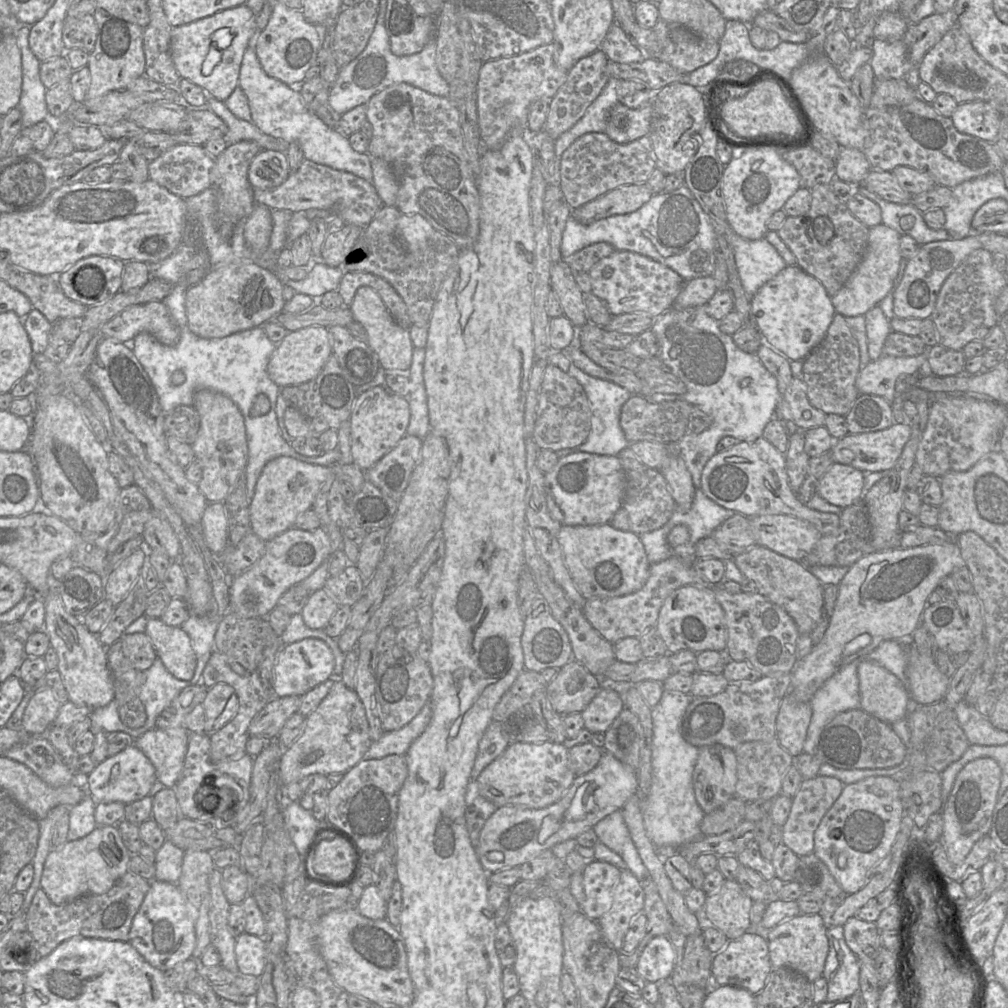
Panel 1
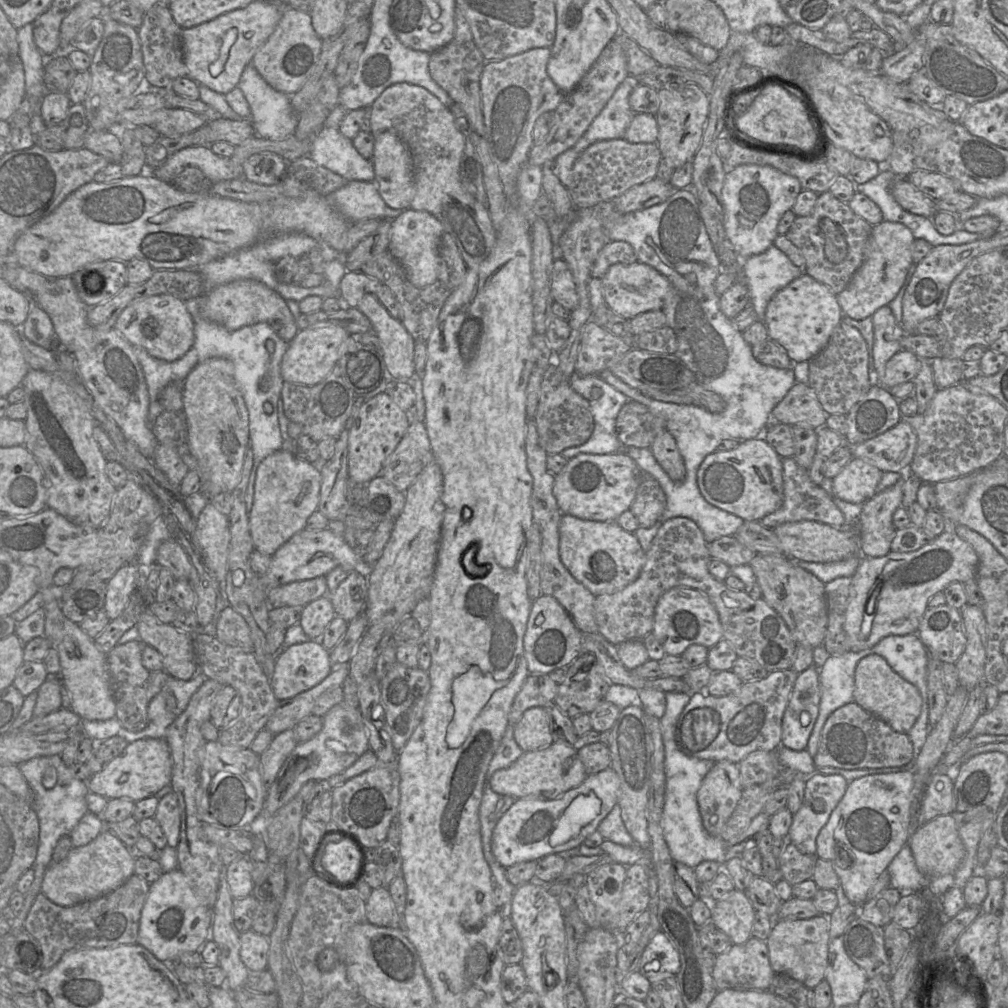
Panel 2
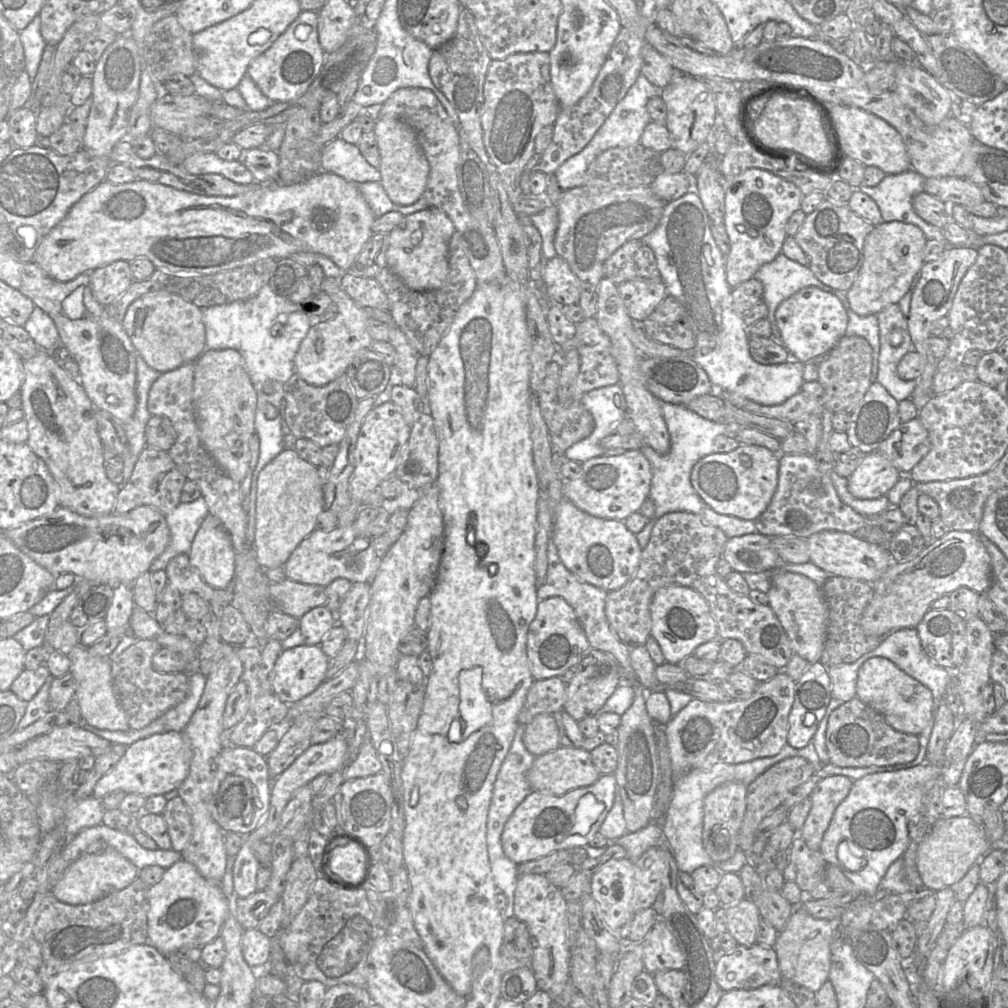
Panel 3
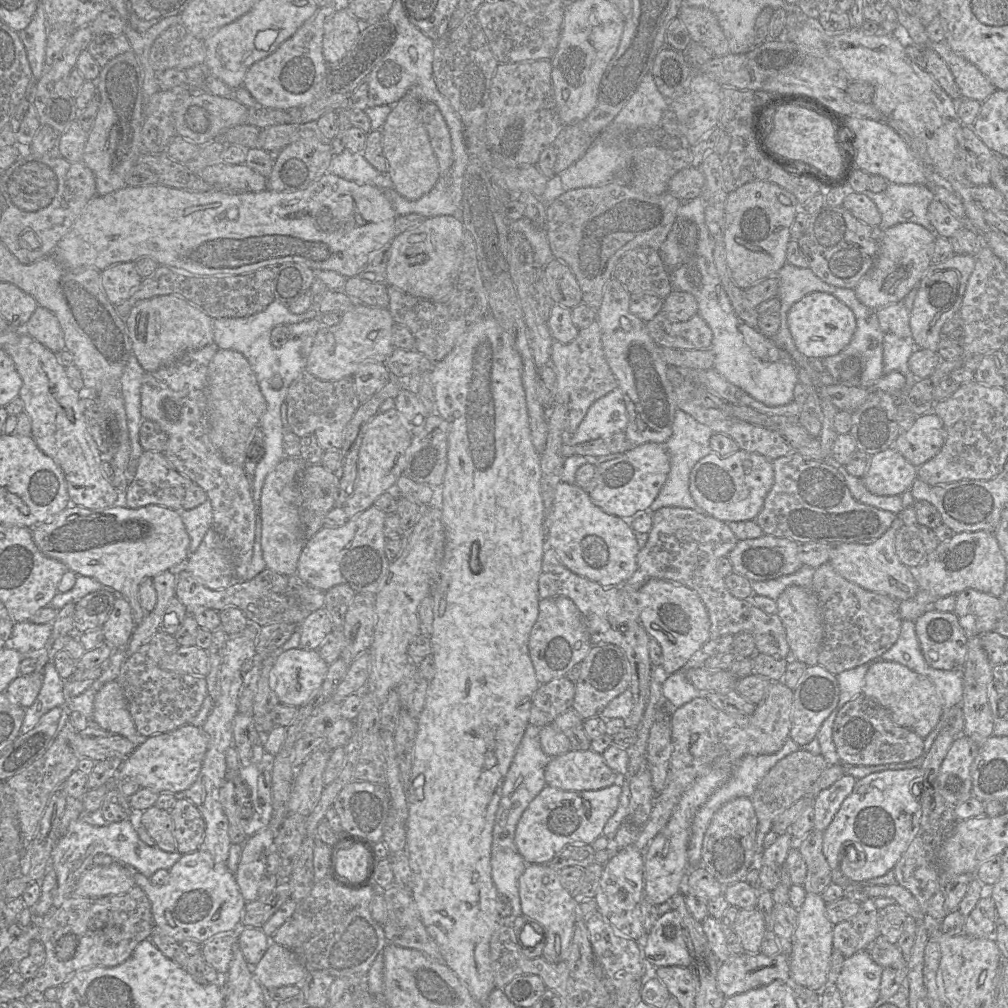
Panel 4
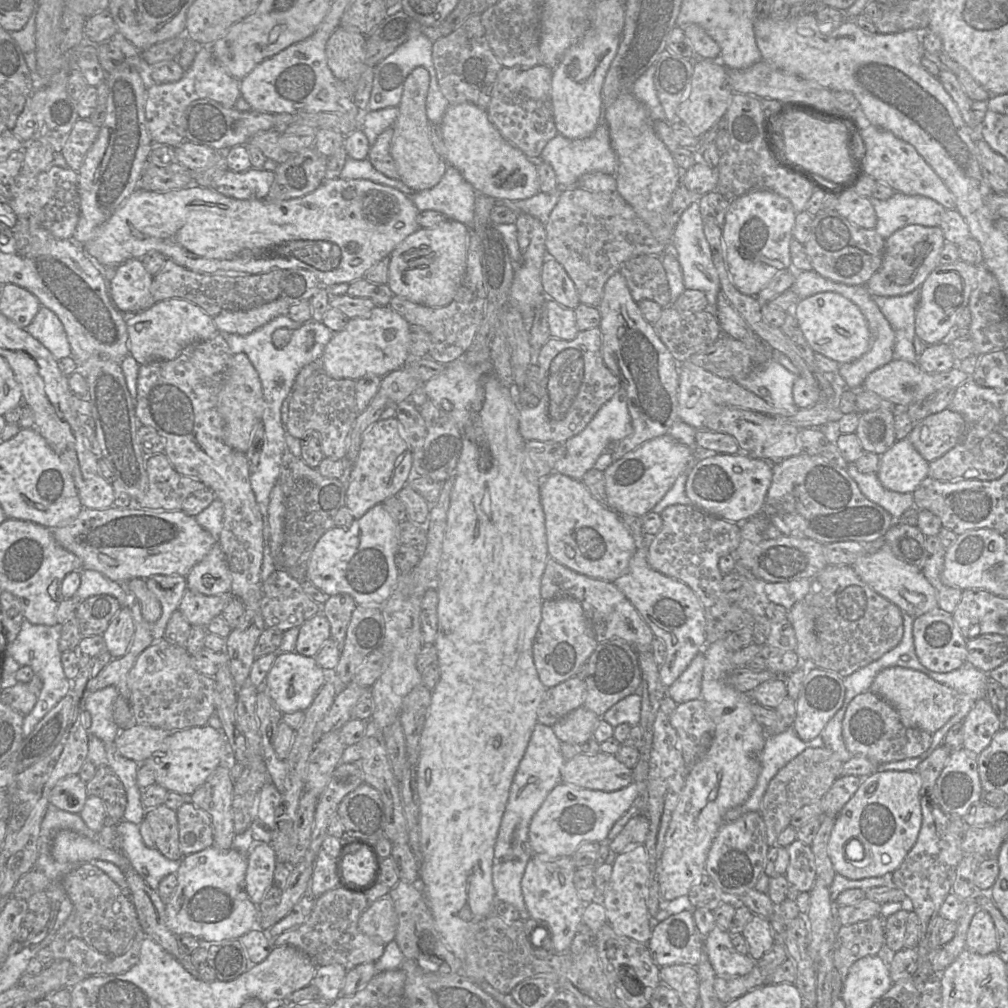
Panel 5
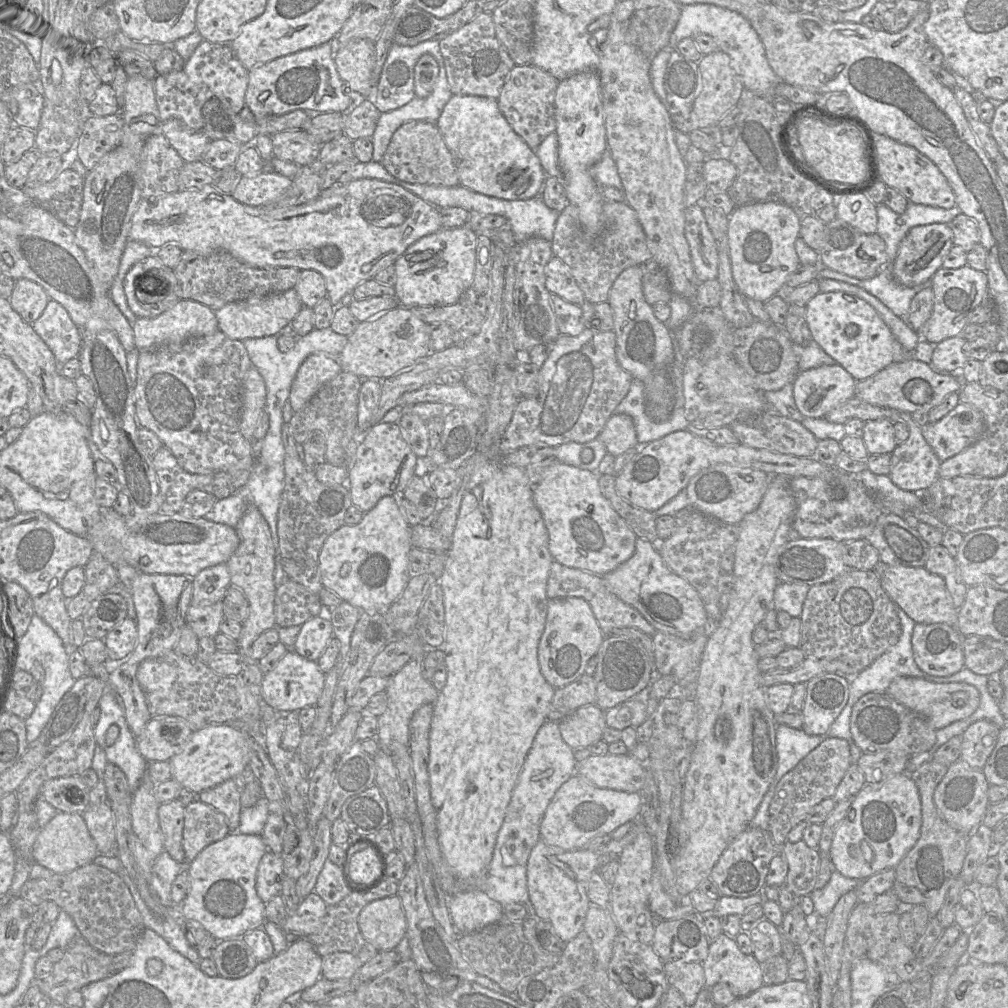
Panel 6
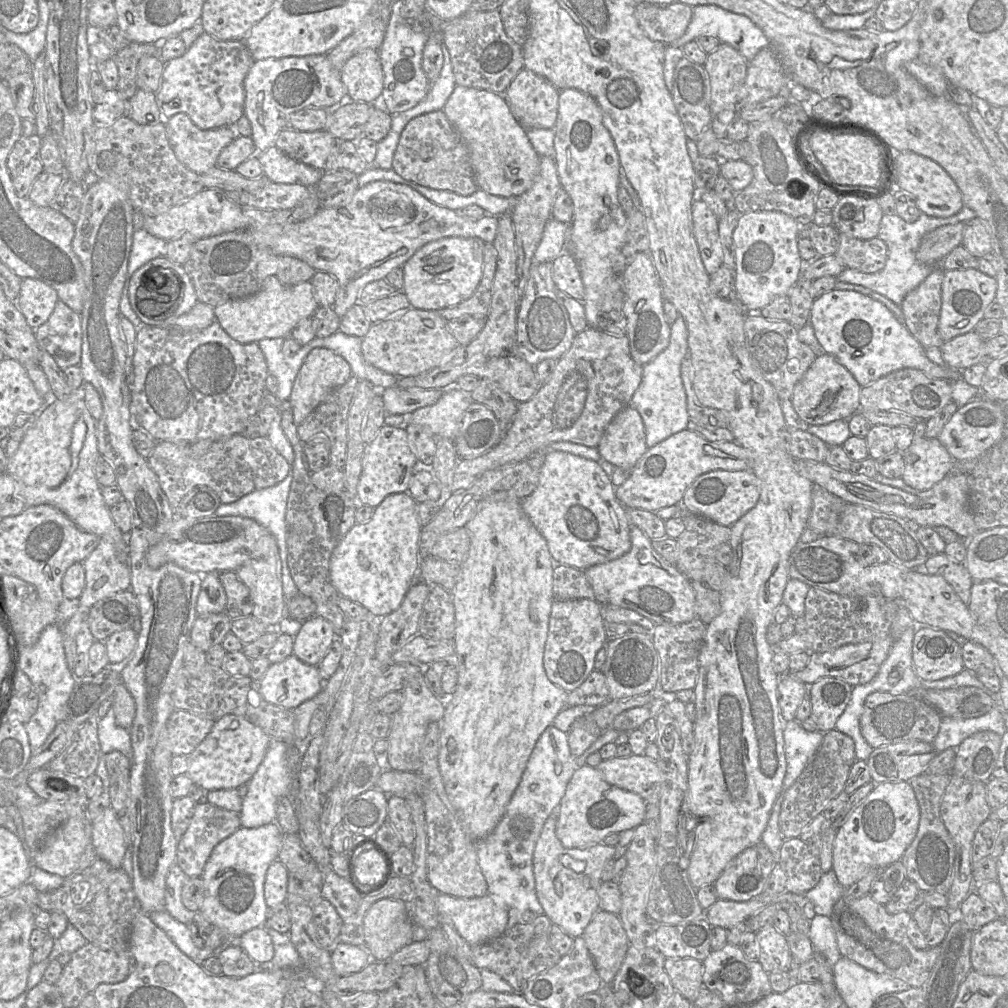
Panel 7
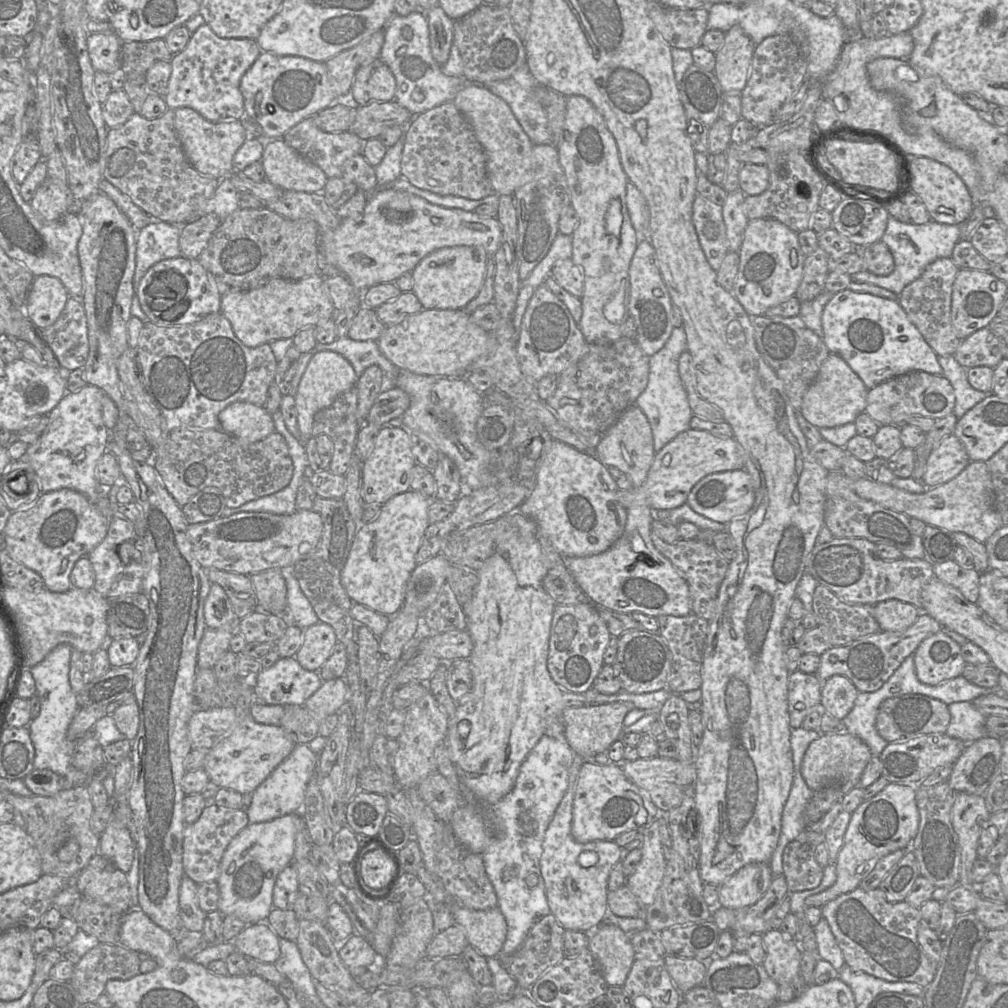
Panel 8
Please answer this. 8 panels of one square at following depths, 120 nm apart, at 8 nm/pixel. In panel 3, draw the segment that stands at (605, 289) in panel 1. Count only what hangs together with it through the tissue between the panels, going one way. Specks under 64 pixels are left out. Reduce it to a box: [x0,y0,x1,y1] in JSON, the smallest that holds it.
[617,280,668,322]

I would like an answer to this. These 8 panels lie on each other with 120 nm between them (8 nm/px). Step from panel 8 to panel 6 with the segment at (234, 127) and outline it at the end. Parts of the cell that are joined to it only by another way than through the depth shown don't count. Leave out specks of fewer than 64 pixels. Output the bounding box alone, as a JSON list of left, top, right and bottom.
[161,118,211,162]

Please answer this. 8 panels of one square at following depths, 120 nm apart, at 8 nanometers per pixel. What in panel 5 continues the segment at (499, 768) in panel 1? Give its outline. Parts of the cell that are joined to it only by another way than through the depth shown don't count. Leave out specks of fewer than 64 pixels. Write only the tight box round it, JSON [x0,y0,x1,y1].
[561,751,633,791]

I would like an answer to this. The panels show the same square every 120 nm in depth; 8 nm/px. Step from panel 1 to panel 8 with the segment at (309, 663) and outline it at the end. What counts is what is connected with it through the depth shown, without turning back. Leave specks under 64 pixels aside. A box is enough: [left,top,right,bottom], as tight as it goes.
[251,657,322,705]

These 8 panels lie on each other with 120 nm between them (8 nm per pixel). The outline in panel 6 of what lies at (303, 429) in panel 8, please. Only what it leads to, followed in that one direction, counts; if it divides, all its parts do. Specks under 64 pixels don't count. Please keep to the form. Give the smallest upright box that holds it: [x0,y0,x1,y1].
[289,353,342,412]

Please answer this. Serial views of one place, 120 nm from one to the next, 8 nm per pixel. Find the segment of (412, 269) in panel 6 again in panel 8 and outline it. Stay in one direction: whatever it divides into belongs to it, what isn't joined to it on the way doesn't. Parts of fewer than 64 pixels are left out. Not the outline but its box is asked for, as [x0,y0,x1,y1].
[412,245,488,309]

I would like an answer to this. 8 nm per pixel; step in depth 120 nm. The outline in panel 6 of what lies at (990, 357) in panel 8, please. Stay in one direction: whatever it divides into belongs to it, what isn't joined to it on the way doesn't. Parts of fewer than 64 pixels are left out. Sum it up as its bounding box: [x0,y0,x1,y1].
[931,336,969,373]

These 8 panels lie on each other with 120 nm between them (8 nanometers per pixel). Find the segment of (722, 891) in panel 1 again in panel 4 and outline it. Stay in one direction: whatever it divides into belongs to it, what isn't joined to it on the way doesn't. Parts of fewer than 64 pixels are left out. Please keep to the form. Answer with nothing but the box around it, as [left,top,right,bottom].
[733,908,767,952]

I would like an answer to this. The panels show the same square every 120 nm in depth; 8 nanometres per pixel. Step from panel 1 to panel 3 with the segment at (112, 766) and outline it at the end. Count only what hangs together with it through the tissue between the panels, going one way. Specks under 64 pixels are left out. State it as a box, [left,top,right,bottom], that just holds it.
[93,731,192,800]

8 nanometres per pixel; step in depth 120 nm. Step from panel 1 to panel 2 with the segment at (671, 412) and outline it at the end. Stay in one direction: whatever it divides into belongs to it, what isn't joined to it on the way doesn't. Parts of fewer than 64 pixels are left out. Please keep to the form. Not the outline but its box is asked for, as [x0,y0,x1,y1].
[616,400,664,448]

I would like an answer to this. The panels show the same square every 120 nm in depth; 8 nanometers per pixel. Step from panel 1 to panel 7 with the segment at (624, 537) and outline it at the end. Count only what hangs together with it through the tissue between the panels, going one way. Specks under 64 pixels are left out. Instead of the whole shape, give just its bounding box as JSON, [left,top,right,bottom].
[520,451,631,570]

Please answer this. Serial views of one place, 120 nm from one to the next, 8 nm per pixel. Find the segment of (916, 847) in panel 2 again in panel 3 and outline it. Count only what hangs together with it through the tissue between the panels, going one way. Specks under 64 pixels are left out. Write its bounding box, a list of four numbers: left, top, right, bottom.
[916,814,991,891]

